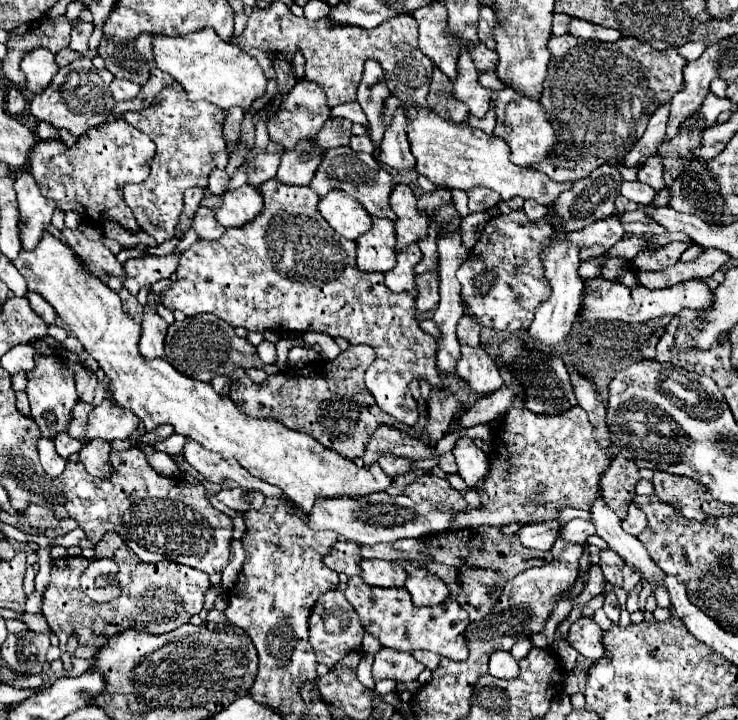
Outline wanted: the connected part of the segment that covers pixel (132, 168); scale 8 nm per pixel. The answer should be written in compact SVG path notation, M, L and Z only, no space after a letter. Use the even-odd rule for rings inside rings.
M109 120L103 128L93 128L87 136L81 136L71 148L63 140L37 140L31 152L31 174L39 184L43 196L53 198L55 204L63 210L75 210L85 222L103 224L105 220L115 220L127 230L139 230L131 208L123 200L123 186L127 182L143 182L149 176L149 164L155 156L155 144L149 136L127 124L125 120Z

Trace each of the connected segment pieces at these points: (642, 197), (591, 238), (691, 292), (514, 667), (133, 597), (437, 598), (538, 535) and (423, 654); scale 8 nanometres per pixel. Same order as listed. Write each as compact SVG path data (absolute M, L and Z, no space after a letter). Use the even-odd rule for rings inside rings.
M635 180L635 182L623 182L621 184L621 196L633 200L635 204L647 206L653 200L655 190L651 186L647 186L647 184L639 182L639 180Z
M611 214L607 220L597 220L595 224L587 226L579 232L571 232L567 236L567 240L571 244L575 244L579 250L591 248L591 246L603 246L609 250L623 238L623 234L625 234L625 230L623 230L623 222L621 222L621 214Z
M595 278L595 280L585 280L585 286L591 288L591 294L585 294L583 298L583 310L579 312L579 316L583 316L585 320L623 320L623 322L647 322L647 320L655 320L667 314L679 314L681 308L709 308L711 304L711 296L713 292L699 280L689 280L689 282L681 282L675 286L667 286L667 288L657 288L657 290L649 290L649 288L627 288L619 282L611 282L605 278Z
M493 652L489 658L489 674L495 678L511 680L519 676L519 662L511 656L511 652Z
M65 556L65 558L53 560L51 580L43 592L43 616L49 628L61 640L59 648L61 648L61 660L65 664L65 670L73 668L71 656L67 652L67 638L71 634L77 634L77 642L79 642L73 656L89 660L93 654L99 652L103 644L107 644L111 636L127 628L137 628L137 624L139 624L139 630L145 630L149 634L171 632L181 624L187 624L193 614L201 612L203 596L211 588L209 574L199 572L191 566L183 566L175 562L145 564L135 558L133 564L121 562L118 565L121 570L121 582L123 582L123 596L119 596L113 602L99 604L99 602L93 602L89 596L85 596L79 586L79 578L83 576L89 564L91 560L85 556Z
M399 562L409 578L405 582L407 592L411 594L411 602L421 608L421 606L437 606L443 600L447 600L449 590L443 584L443 580L439 580L435 574L427 572L425 568L419 568L419 564L409 564L409 562Z
M541 522L541 524L525 524L517 532L521 544L531 550L551 550L557 540L559 524L557 522Z
M415 650L411 652L415 660L419 660L421 664L425 664L429 670L435 670L439 664L439 656L435 652L427 652L427 650Z

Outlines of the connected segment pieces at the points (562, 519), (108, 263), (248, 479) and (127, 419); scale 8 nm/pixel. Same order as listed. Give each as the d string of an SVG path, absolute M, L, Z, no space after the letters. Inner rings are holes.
M565 508L563 510L559 510L559 523L561 526L574 518L581 518L591 521L591 514L589 511L575 510L573 508Z
M63 228L67 246L77 252L85 262L89 262L89 272L95 276L101 274L113 274L113 276L125 276L123 266L115 260L115 256L103 246L101 240L89 240L79 228Z
M191 438L185 440L183 458L209 482L219 484L221 488L247 488L247 490L261 490L265 496L271 498L285 498L283 492L255 476L251 476L235 459L224 460L213 452L207 452L199 442Z
M105 378L105 396L99 406L93 408L87 426L87 440L103 438L111 442L113 438L129 438L139 428L139 418L129 408L119 408L111 396L109 380Z

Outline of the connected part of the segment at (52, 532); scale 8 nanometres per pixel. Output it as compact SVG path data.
M64 518L59 520L59 528L48 529L46 530L45 534L52 538L55 538L60 535L65 535L68 532L76 529L77 527L78 525L75 520L71 518Z

